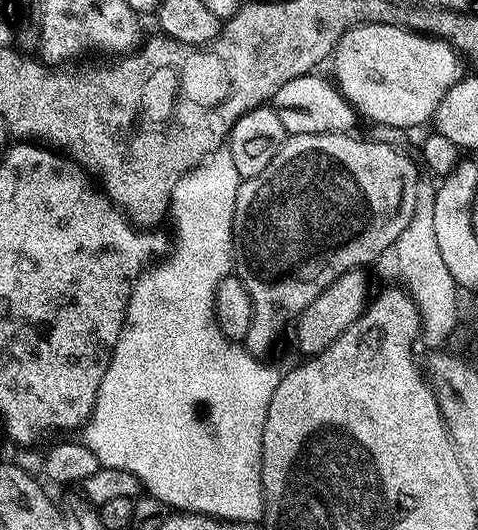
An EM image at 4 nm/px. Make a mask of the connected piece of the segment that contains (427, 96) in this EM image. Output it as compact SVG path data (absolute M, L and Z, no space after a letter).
M360 24L348 29L336 43L336 50L330 65L336 71L334 83L348 103L361 117L385 124L388 128L416 128L435 117L442 98L450 86L462 79L457 49L448 41L423 32L413 32L399 24Z

